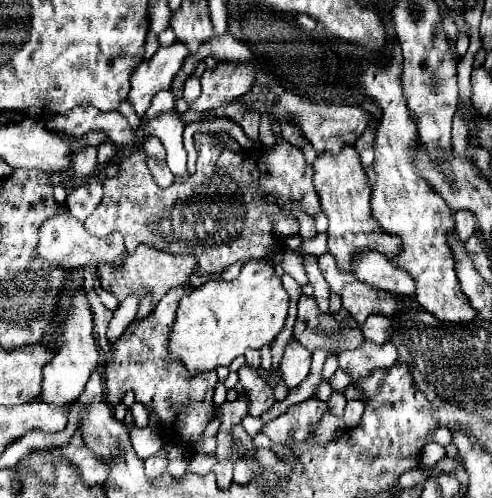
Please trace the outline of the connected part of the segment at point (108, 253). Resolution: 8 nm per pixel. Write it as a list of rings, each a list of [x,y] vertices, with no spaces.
[[[62,208],[58,214],[48,218],[48,222],[44,222],[40,226],[38,236],[40,236],[40,242],[36,246],[34,258],[40,262],[48,262],[52,266],[60,266],[60,268],[78,268],[78,266],[86,266],[90,262],[120,264],[126,254],[124,239],[119,232],[114,232],[111,240],[92,236],[84,230],[84,222],[80,222],[78,218],[68,214],[68,208]]]

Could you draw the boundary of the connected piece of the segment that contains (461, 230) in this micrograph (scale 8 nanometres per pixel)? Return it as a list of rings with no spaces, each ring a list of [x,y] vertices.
[[[458,210],[458,212],[454,212],[454,222],[456,222],[456,234],[460,236],[462,242],[466,242],[466,240],[476,232],[474,214],[468,212],[468,210]]]

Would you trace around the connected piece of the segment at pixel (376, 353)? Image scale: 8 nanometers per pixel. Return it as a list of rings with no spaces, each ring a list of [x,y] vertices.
[[[364,340],[360,348],[338,354],[340,368],[346,370],[354,382],[368,376],[374,368],[394,366],[396,358],[398,358],[396,346],[390,340],[386,340],[384,344],[374,344],[372,340]]]

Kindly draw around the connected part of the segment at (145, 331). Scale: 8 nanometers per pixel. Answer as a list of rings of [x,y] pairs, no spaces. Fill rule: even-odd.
[[[180,286],[180,290],[168,290],[168,294],[164,294],[164,298],[160,300],[160,304],[156,304],[156,308],[142,320],[136,320],[134,324],[130,324],[124,334],[116,340],[110,342],[110,360],[106,362],[104,370],[106,370],[106,402],[116,406],[120,404],[122,396],[132,390],[136,394],[136,402],[142,402],[148,410],[154,410],[158,414],[158,418],[166,424],[176,428],[178,422],[182,422],[182,430],[174,430],[184,442],[196,444],[200,440],[200,434],[204,432],[208,420],[214,416],[214,402],[212,402],[212,394],[216,388],[216,372],[212,370],[212,374],[200,374],[200,378],[188,378],[188,370],[184,370],[184,366],[180,366],[180,362],[172,362],[172,358],[168,358],[168,334],[172,330],[172,322],[176,318],[176,308],[178,302],[184,294],[190,294],[192,286]]]

